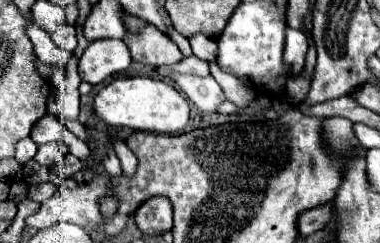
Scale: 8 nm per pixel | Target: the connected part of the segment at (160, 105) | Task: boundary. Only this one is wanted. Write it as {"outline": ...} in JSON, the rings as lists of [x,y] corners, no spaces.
{"outline":[[[131,76],[117,78],[107,84],[93,102],[95,114],[113,128],[131,128],[143,132],[159,132],[173,134],[173,130],[183,130],[189,120],[189,102],[181,92],[177,92],[171,84],[149,78],[149,76]]]}

